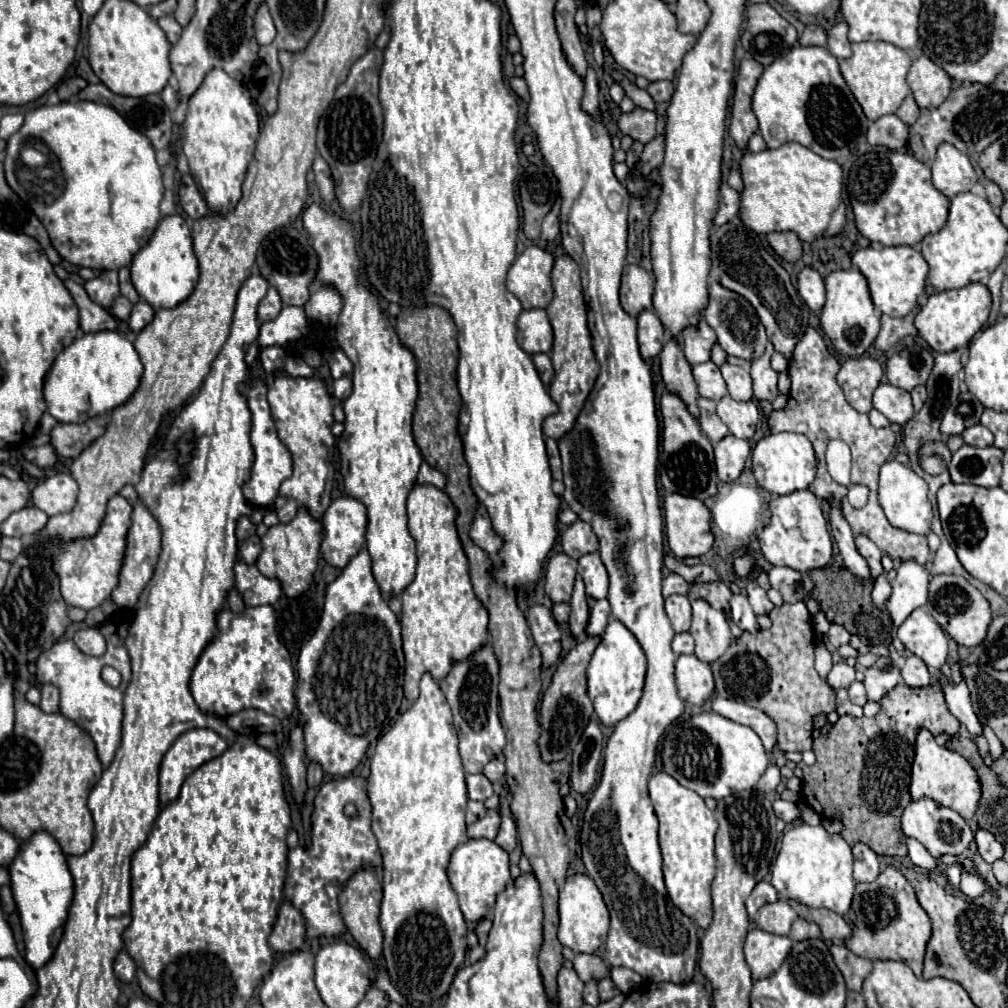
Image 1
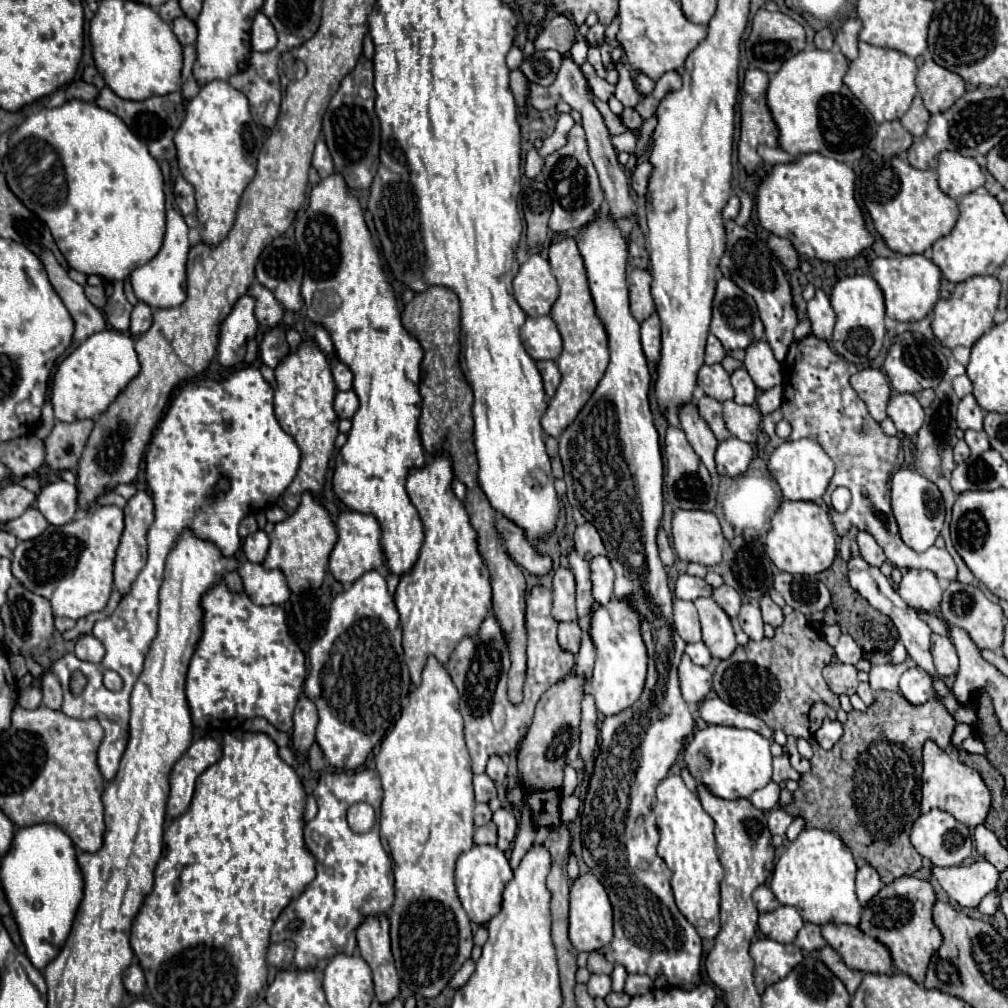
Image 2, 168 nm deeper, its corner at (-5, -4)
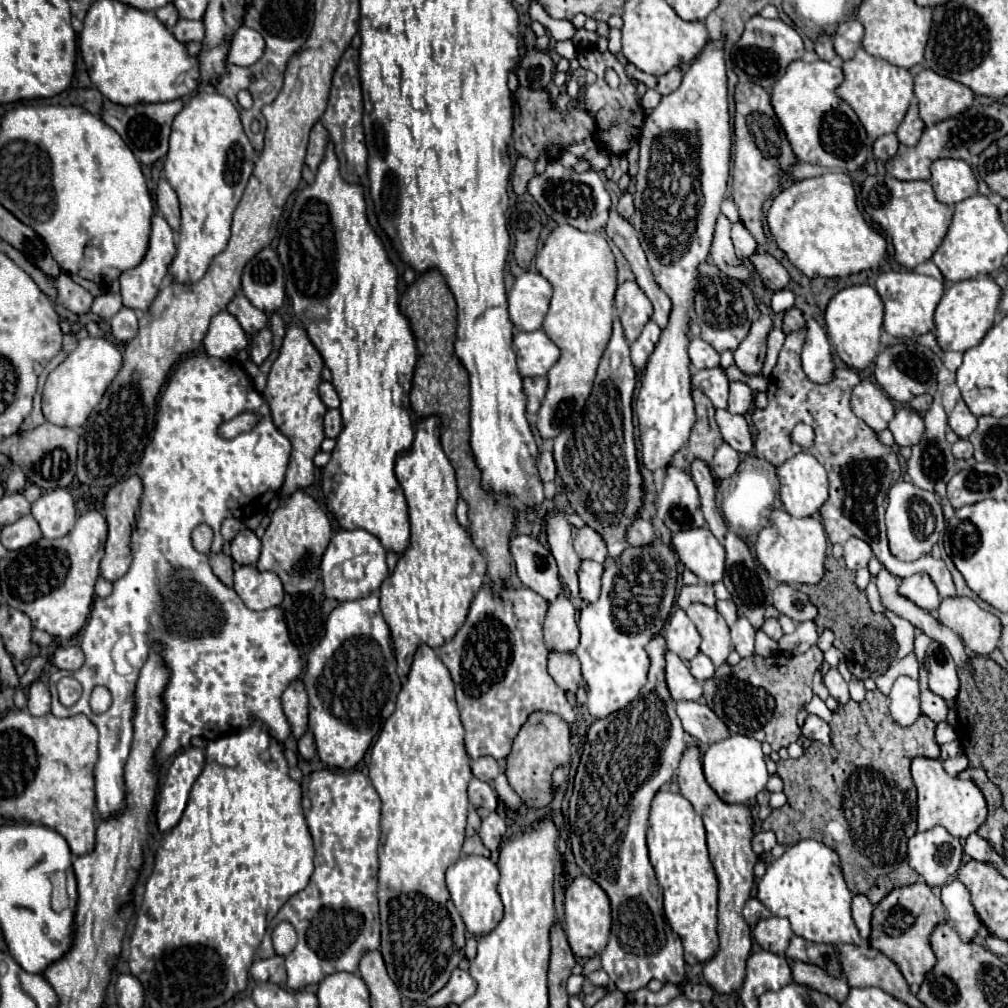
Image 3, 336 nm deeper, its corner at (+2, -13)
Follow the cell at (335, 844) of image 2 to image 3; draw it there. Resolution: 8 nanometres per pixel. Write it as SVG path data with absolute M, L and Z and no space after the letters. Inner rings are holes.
M321 769L311 773L309 799L313 807L305 813L305 817L315 843L315 871L311 875L307 889L293 895L279 909L273 923L269 923L261 945L257 947L257 957L261 959L271 957L273 955L271 931L275 929L275 925L281 921L293 925L293 929L297 931L297 945L285 957L285 967L287 967L287 987L295 991L307 985L317 985L327 975L335 973L337 969L331 959L337 959L337 963L341 965L341 953L343 953L343 967L339 969L341 971L349 969L351 973L355 973L359 969L361 957L367 951L379 949L377 898L377 847L379 847L379 821L381 821L379 795L375 793L369 777L365 777L361 771Z

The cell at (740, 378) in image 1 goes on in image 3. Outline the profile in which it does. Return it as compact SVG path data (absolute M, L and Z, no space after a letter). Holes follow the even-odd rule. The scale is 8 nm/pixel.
M733 381L729 387L729 413L745 415L753 409L753 391L741 381Z

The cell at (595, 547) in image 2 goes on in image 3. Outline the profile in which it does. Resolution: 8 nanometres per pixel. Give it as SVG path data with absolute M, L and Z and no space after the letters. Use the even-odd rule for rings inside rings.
M587 525L575 533L575 551L579 559L593 559L597 563L603 563L607 557L603 537L599 537L599 533L595 533L595 529Z

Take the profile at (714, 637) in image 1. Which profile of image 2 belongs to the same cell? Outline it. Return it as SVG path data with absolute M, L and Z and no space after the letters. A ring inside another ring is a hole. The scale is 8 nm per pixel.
M698 598L694 604L700 614L704 644L714 660L726 660L738 646L730 618L712 598Z

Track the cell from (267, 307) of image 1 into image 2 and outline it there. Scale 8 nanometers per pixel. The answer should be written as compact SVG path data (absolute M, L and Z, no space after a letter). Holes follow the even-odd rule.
M254 282L250 286L248 294L256 298L256 310L254 310L254 314L256 314L258 324L264 326L264 328L276 328L282 322L284 310L278 304L278 300L274 298L274 294L268 288L264 288L262 284L258 284L258 282Z

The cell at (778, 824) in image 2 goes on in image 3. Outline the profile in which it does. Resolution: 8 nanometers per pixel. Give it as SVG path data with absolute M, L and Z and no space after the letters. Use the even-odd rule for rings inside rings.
M761 831L761 833L757 833L757 835L753 837L751 845L753 845L753 851L761 857L761 855L769 853L769 851L777 845L777 841L775 841L775 833L773 833L773 831Z

